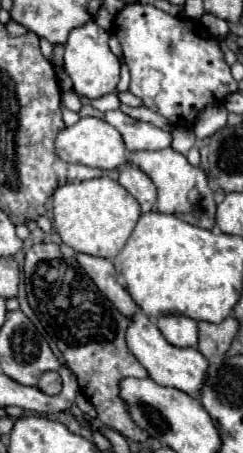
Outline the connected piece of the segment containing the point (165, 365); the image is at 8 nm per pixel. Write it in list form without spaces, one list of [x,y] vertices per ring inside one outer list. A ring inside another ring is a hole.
[[[139,310],[127,330],[127,342],[129,342],[129,350],[133,352],[133,356],[141,362],[141,366],[149,372],[149,378],[155,380],[159,386],[169,386],[169,388],[177,388],[193,398],[201,398],[201,390],[205,386],[207,380],[207,368],[209,368],[209,360],[197,350],[197,348],[177,348],[173,344],[169,344],[163,334],[159,332],[159,328]]]

